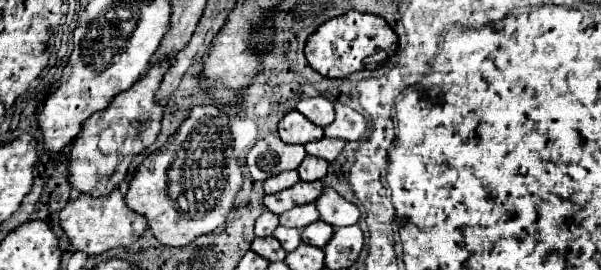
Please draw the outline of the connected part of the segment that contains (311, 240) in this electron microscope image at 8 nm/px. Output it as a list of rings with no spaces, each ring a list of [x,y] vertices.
[[[314,221],[312,225],[308,225],[308,227],[302,229],[302,243],[314,245],[314,247],[322,249],[330,241],[332,233],[334,233],[332,225],[328,225],[324,221]]]

